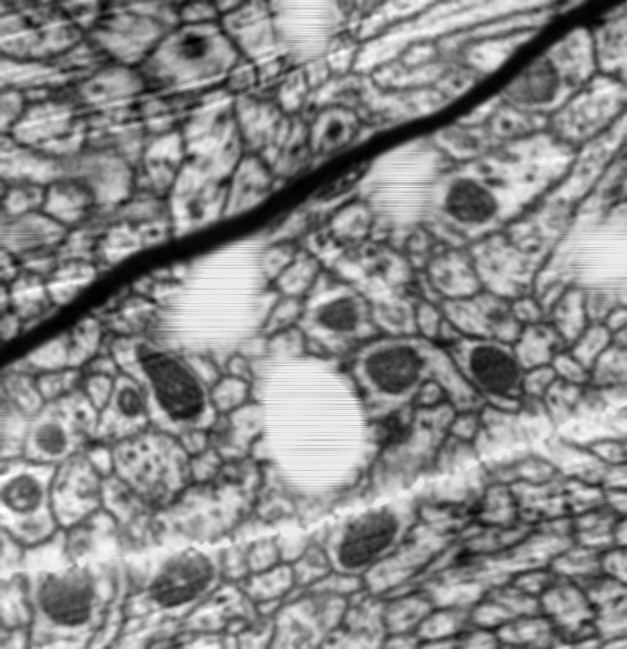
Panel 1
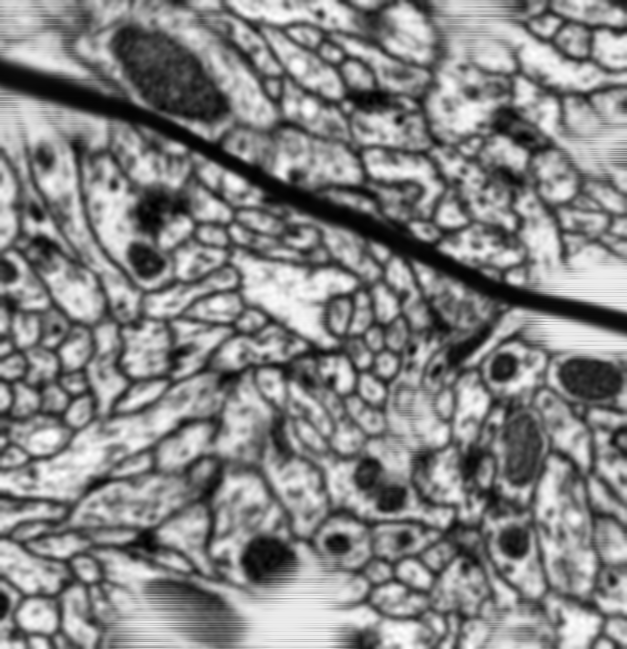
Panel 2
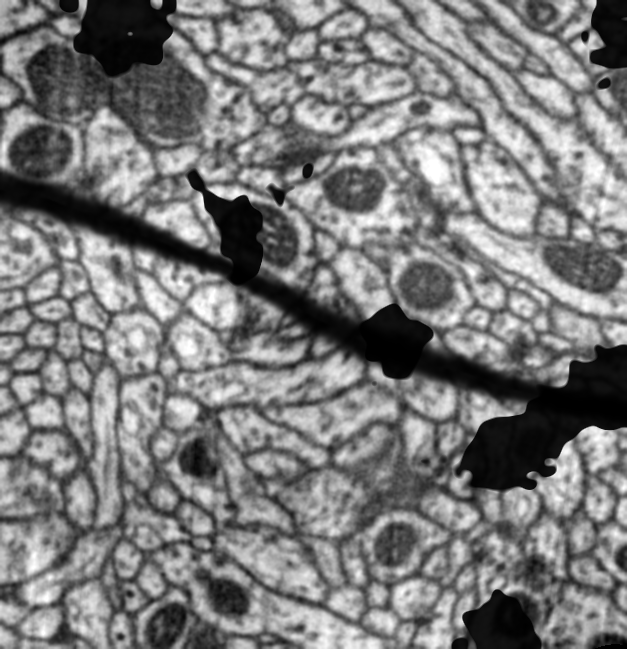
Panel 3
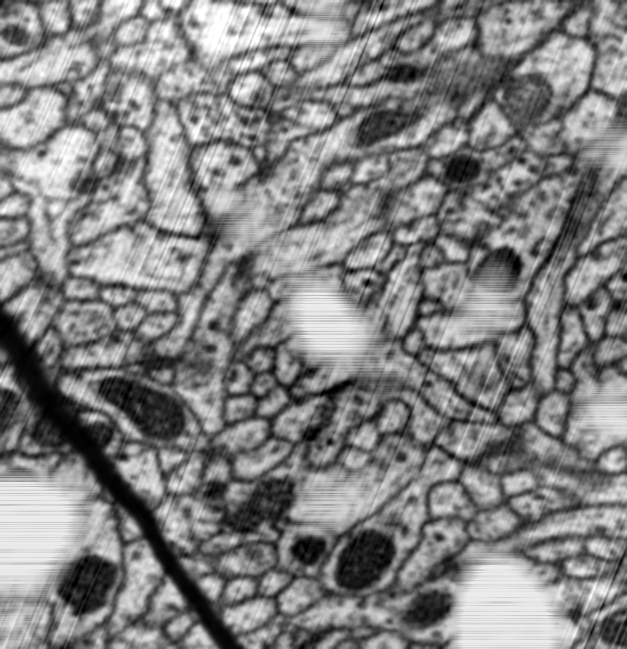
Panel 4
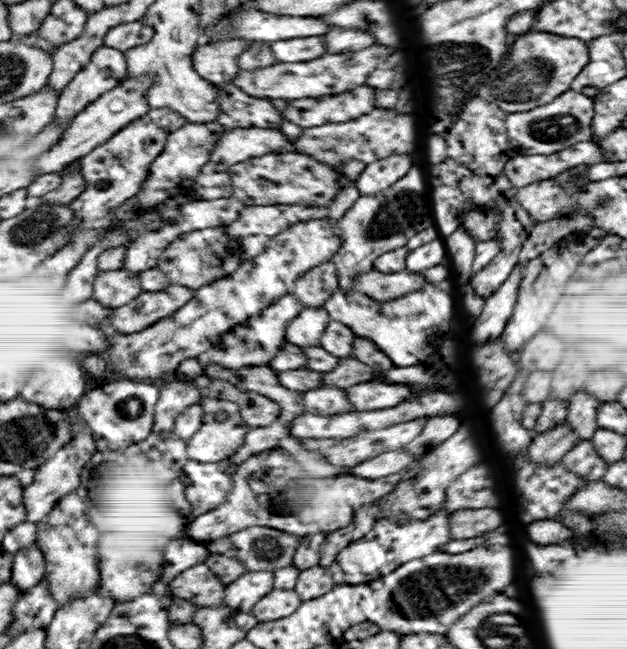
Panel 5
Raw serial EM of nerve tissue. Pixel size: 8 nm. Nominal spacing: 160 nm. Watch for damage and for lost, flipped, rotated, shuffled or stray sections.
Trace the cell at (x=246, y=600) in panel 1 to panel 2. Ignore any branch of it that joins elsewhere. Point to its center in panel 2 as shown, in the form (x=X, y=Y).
(x=464, y=586)

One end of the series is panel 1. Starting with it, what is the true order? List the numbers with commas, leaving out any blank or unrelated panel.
1, 4, 2, 5, 3

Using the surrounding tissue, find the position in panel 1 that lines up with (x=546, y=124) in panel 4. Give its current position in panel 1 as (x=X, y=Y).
(x=551, y=104)

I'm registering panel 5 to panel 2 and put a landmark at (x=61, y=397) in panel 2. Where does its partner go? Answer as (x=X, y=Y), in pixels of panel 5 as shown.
(x=555, y=391)

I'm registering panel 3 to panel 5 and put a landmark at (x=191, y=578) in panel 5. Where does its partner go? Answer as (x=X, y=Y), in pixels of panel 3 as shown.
(x=455, y=562)

